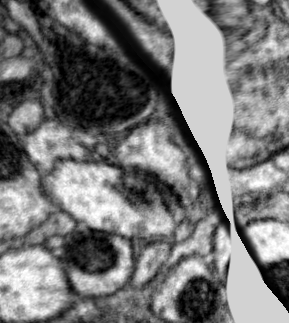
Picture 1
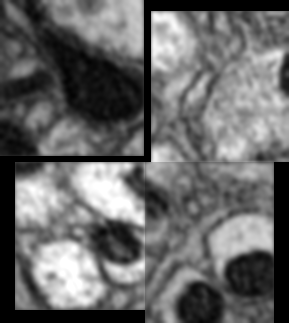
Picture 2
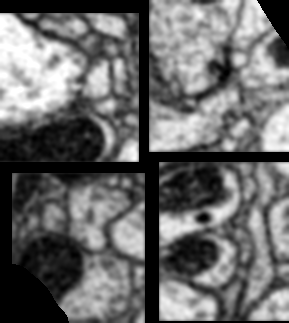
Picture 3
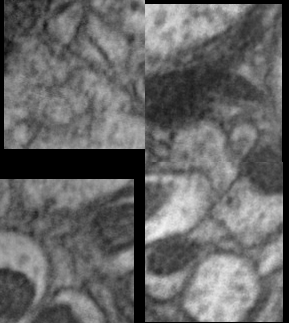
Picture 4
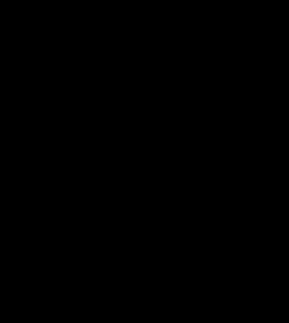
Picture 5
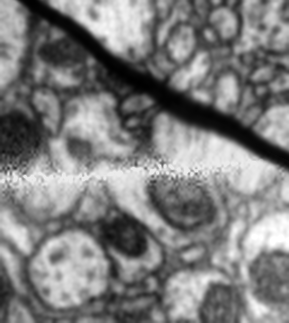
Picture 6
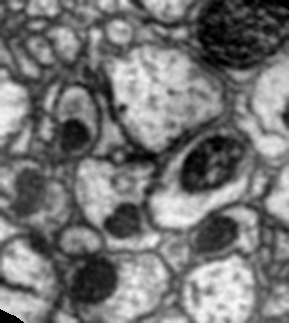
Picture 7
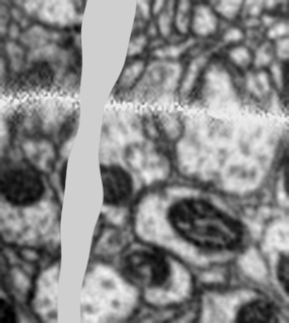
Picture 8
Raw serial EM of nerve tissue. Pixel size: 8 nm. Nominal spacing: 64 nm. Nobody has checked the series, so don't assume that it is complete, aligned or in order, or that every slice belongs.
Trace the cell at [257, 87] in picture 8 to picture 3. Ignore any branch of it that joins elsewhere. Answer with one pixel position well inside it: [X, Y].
[104, 22]

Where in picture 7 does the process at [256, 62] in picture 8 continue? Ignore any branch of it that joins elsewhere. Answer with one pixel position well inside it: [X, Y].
[105, 1]

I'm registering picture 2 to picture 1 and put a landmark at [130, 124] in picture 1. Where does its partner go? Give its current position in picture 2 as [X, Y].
[131, 126]

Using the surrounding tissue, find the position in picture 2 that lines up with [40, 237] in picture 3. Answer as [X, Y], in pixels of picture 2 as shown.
[13, 128]

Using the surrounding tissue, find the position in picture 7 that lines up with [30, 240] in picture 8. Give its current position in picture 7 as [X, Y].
[151, 301]

